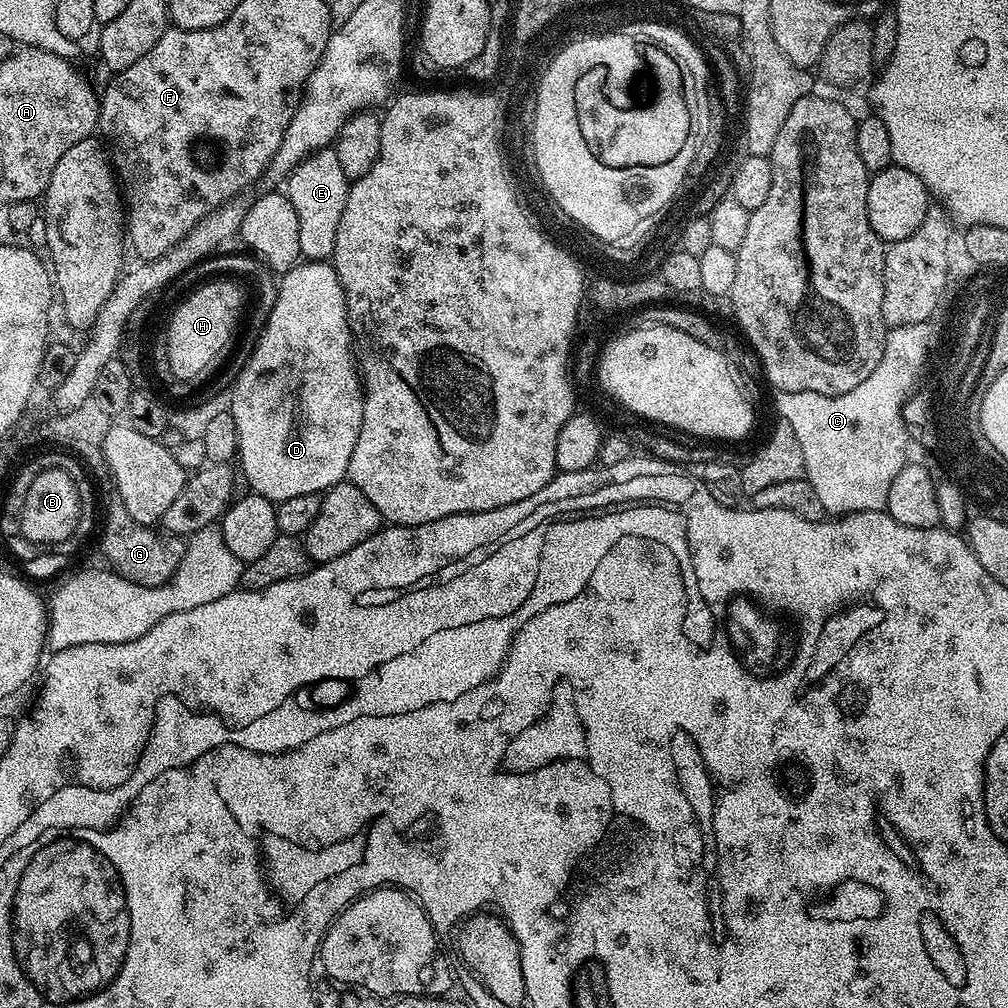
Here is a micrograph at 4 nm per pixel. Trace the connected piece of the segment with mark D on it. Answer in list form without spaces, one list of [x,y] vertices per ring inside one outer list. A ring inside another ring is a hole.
[[[322,260],[301,262],[279,277],[276,301],[245,368],[230,389],[230,396],[232,396],[230,411],[234,418],[234,426],[238,426],[238,446],[240,447],[238,468],[240,464],[249,486],[252,487],[249,489],[255,495],[265,496],[270,501],[279,502],[286,498],[294,498],[297,494],[323,494],[347,477],[350,454],[354,454],[354,442],[358,442],[358,430],[362,426],[364,390],[362,376],[358,371],[358,360],[354,355],[352,328],[348,325],[348,307],[342,290],[342,282],[331,263]]]

